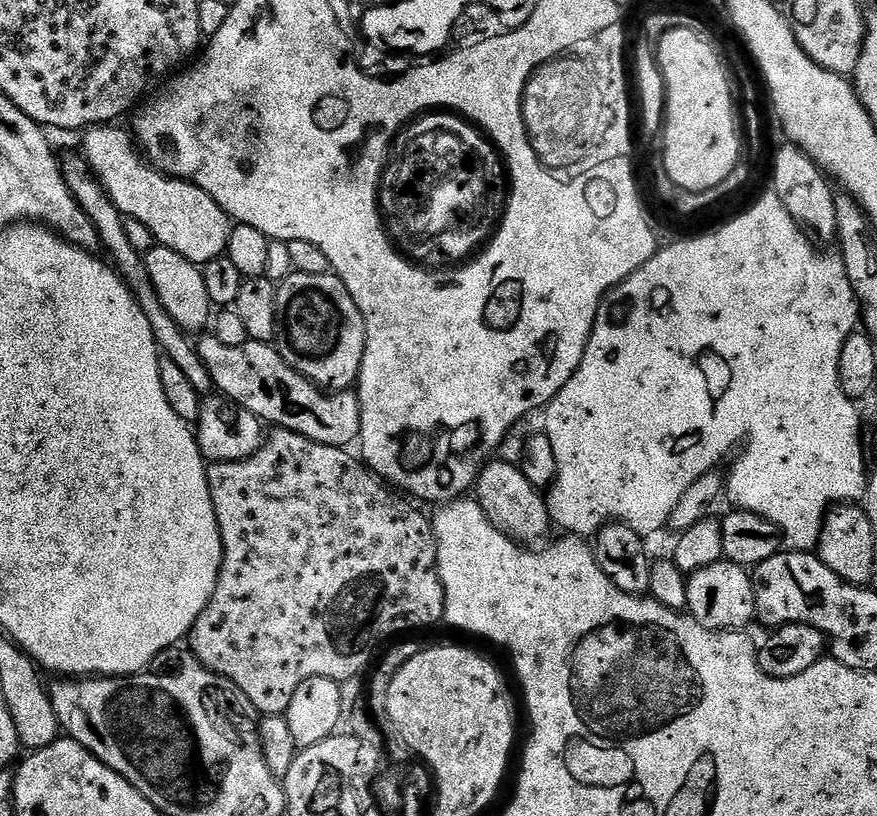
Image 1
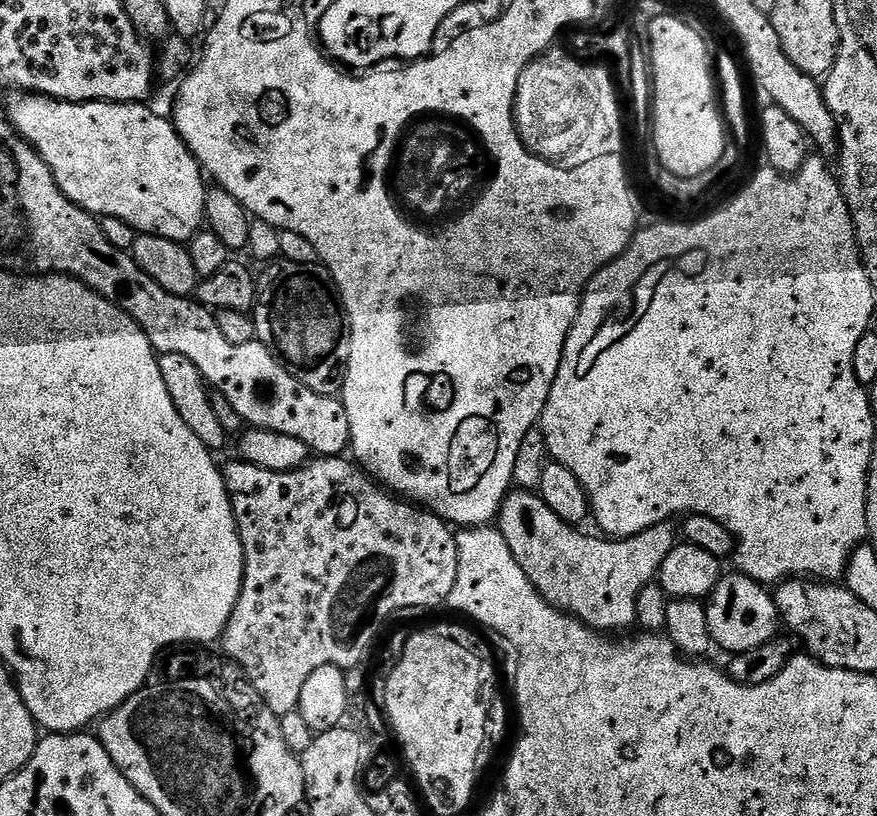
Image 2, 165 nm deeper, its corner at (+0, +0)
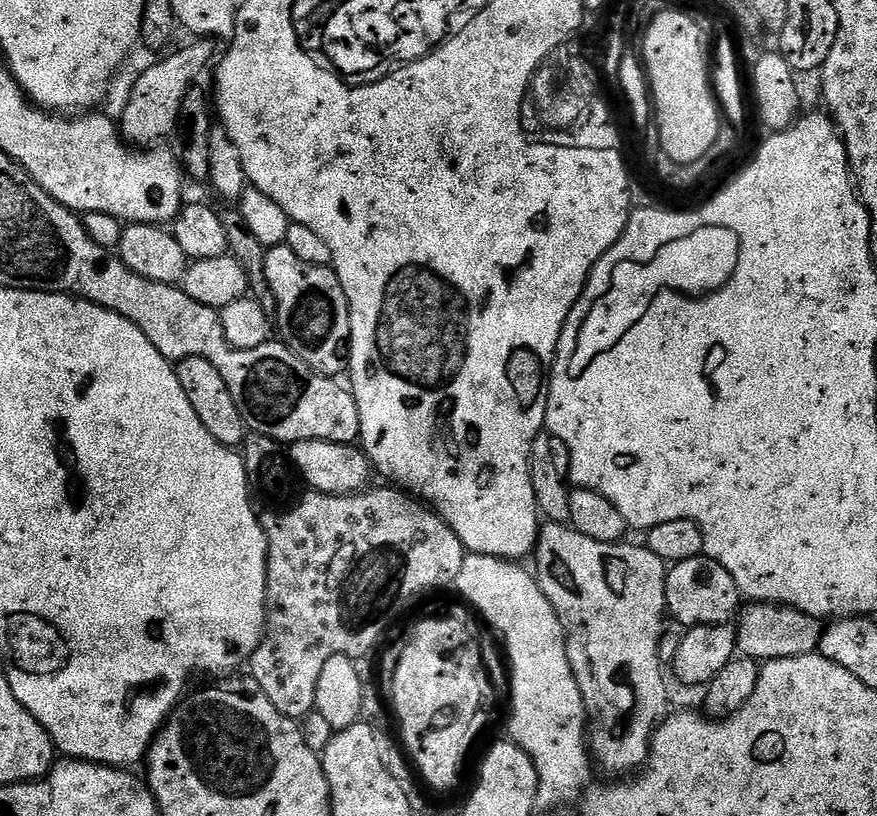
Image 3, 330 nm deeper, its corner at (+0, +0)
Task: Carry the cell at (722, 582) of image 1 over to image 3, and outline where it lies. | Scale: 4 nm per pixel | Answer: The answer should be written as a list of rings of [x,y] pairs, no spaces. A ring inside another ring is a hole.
[[[755,602],[741,607],[735,621],[736,646],[741,657],[757,662],[811,656],[819,649],[821,625],[791,608]],[[744,608],[744,609],[743,609]],[[740,616],[740,621],[739,620]]]

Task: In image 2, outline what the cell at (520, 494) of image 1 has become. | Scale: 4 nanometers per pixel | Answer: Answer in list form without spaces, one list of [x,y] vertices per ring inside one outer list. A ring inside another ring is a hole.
[[[523,490],[509,491],[498,517],[510,554],[544,601],[605,634],[620,634],[616,632],[636,624],[638,594],[657,579],[666,554],[677,546],[678,528],[674,525],[650,526],[650,530],[627,538],[587,536],[579,527],[562,522],[535,491]]]

